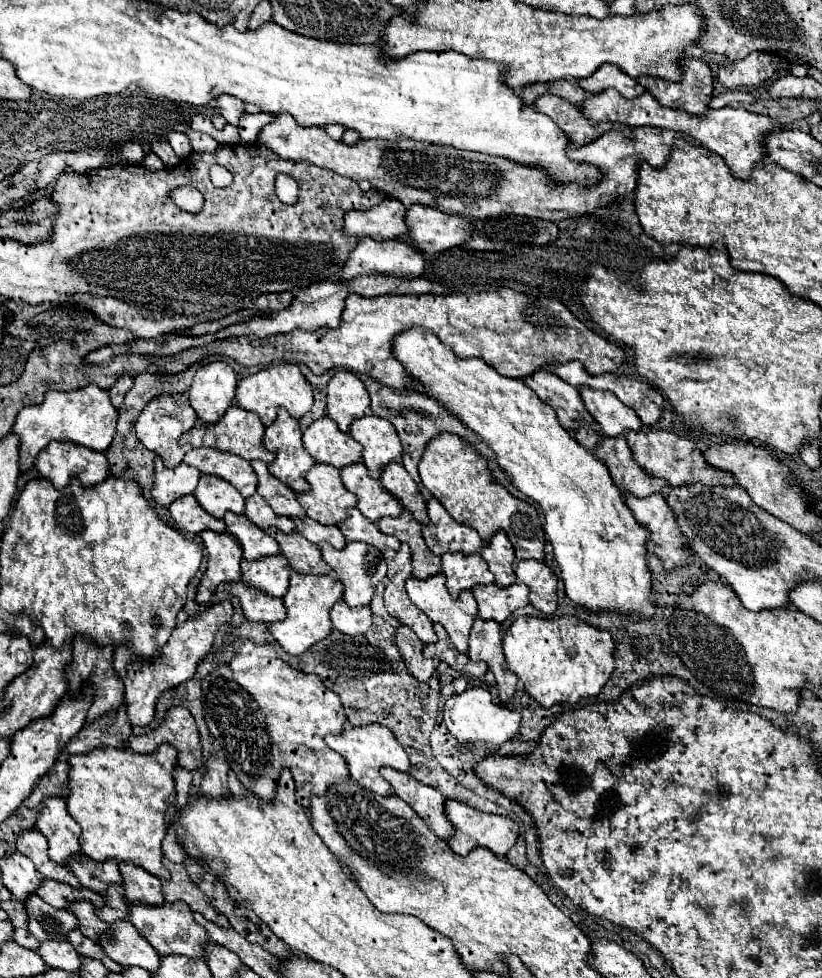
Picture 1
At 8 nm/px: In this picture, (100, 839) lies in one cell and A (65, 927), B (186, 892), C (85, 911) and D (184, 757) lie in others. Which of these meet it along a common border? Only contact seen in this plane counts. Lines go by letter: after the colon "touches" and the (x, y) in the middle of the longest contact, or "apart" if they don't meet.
A: apart
B: touches (167, 870)
C: apart
D: touches (156, 748)

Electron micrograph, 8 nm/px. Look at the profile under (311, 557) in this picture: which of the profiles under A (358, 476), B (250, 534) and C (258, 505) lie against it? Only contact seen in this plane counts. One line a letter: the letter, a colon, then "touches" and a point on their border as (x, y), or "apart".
A: apart
B: touches (275, 540)
C: touches (280, 529)

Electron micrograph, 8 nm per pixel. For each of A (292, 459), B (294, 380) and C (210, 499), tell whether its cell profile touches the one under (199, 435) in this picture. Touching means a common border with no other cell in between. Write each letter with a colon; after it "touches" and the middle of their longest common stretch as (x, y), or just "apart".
A: touches (267, 448)
B: touches (252, 411)
C: apart

